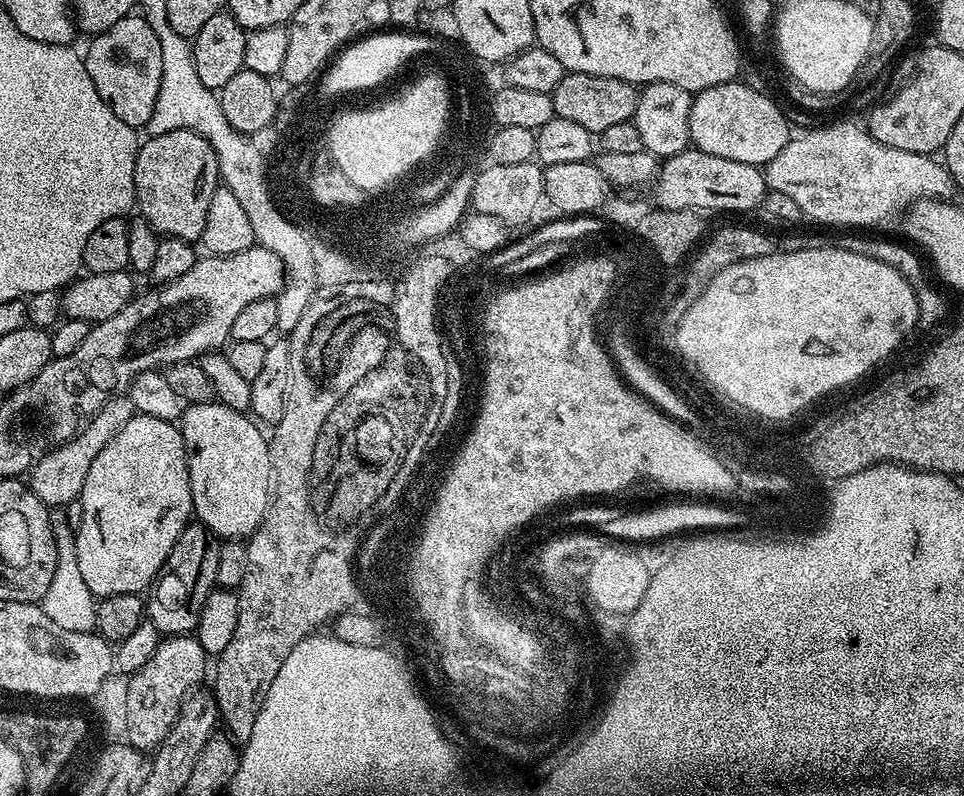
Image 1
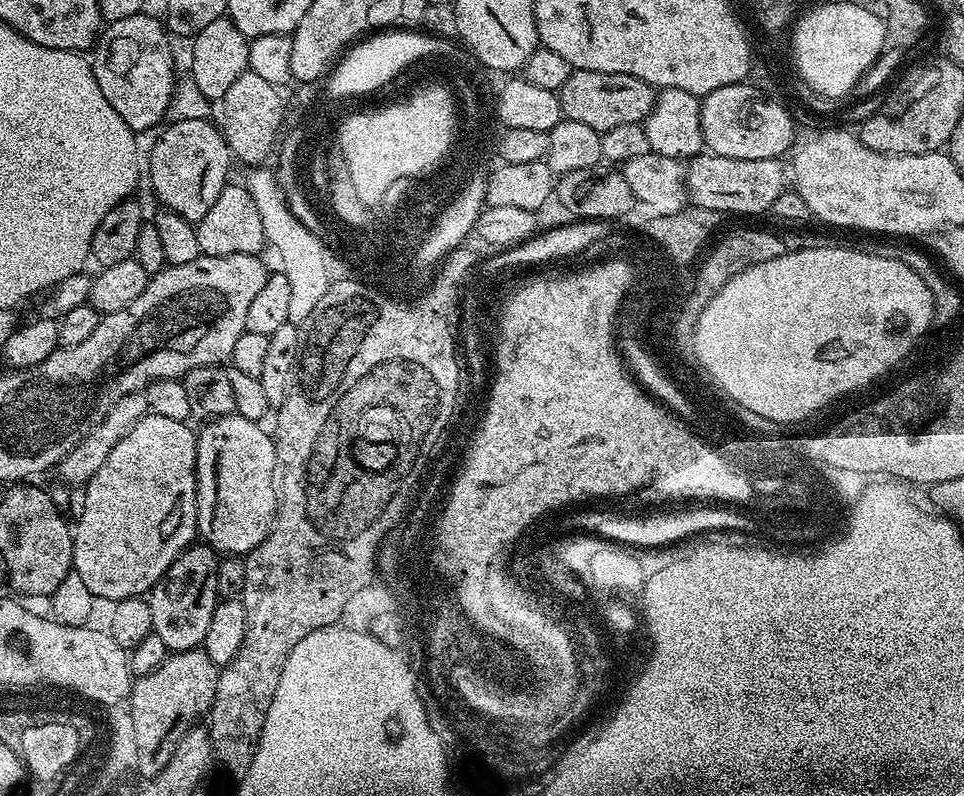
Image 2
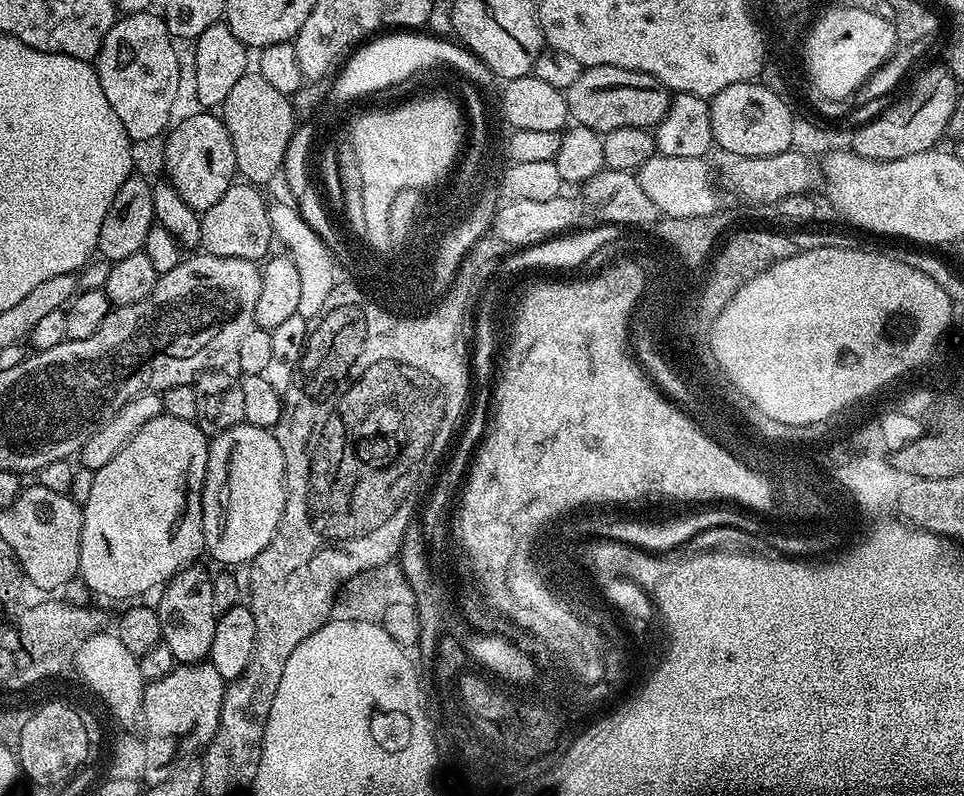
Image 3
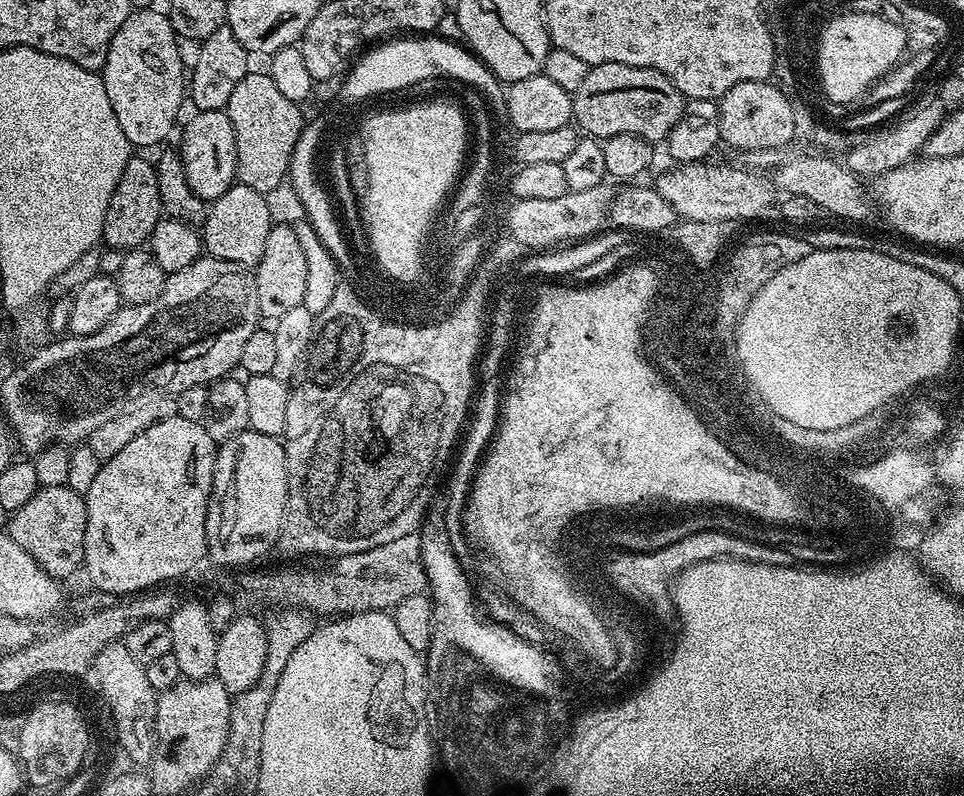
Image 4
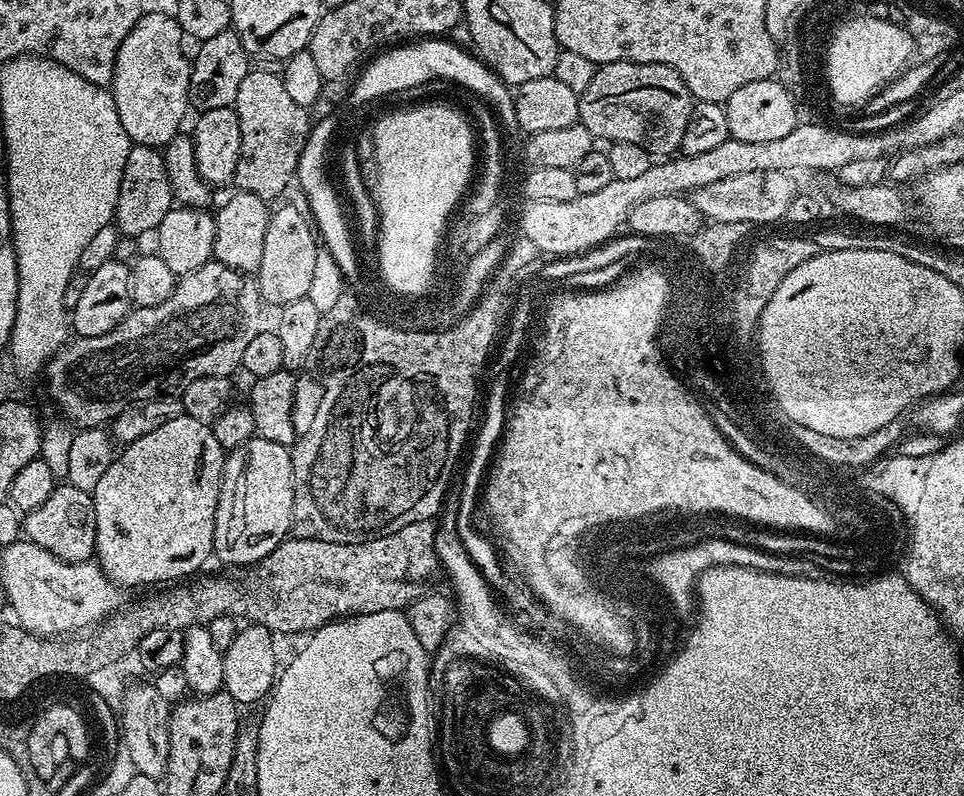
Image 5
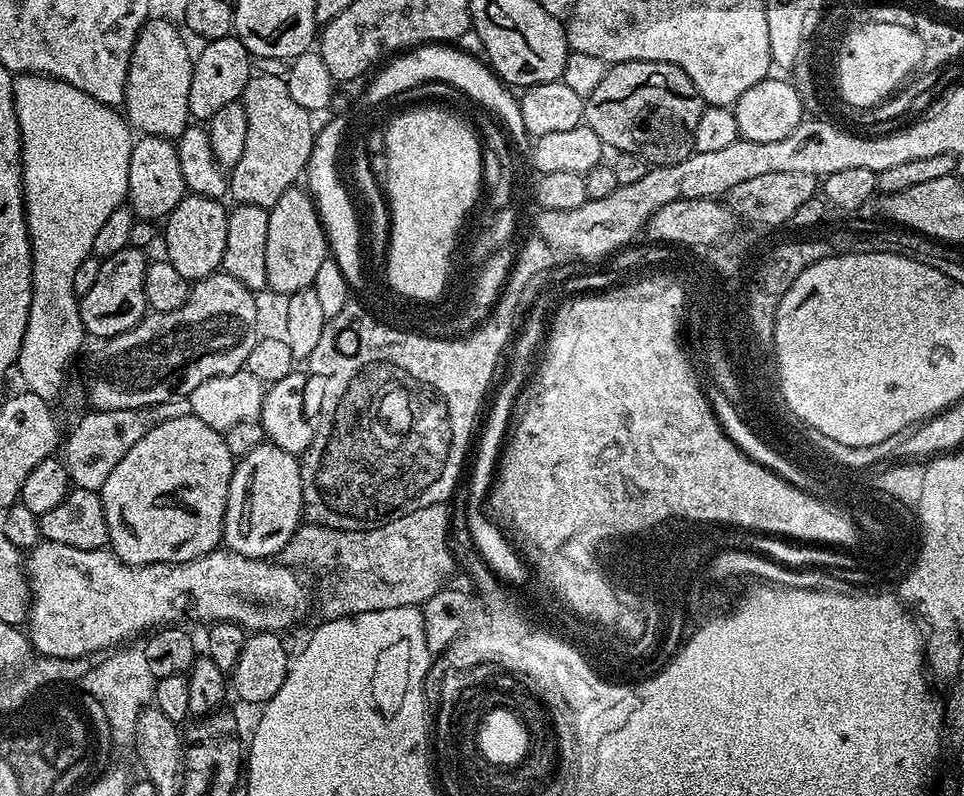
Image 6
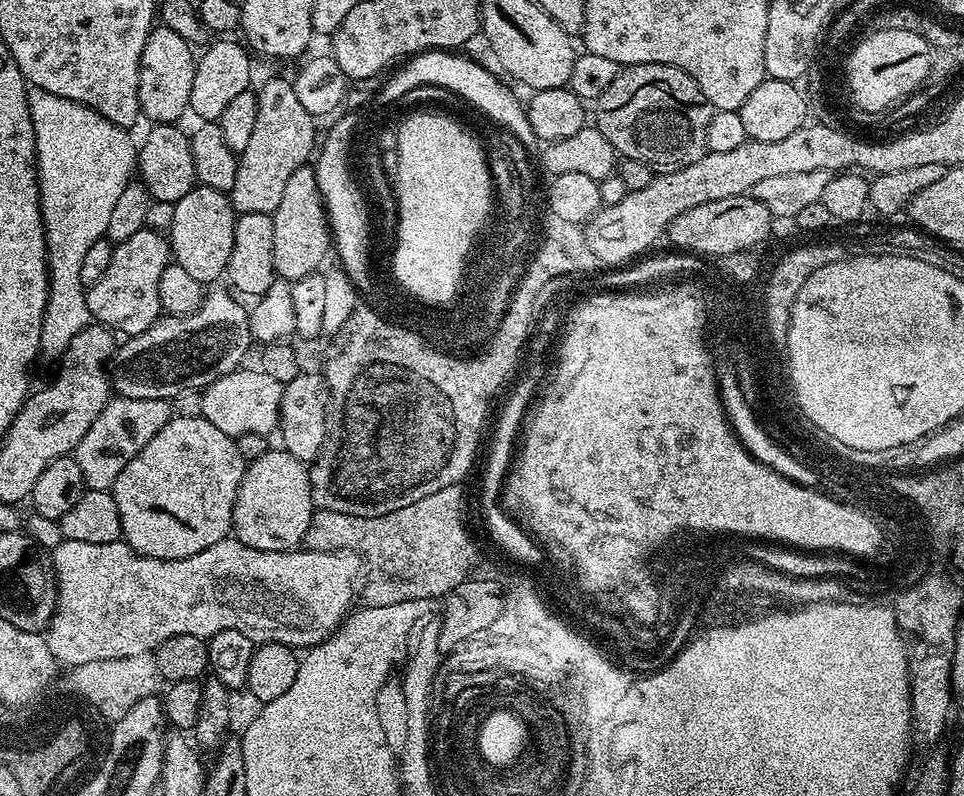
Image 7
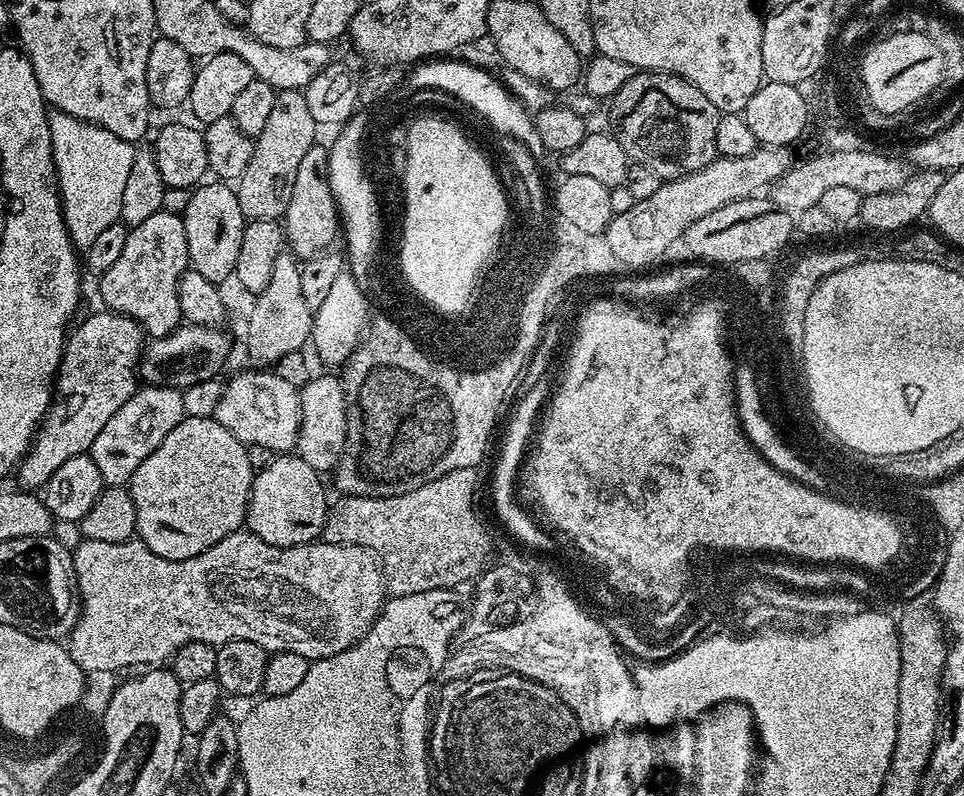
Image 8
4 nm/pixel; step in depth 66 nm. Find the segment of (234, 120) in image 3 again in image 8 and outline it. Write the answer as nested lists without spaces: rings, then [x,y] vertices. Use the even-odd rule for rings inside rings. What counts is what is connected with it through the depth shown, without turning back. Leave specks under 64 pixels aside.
[[[277,91],[274,110],[270,110],[270,119],[266,126],[254,138],[250,166],[235,181],[238,206],[248,220],[280,220],[290,202],[290,190],[294,186],[294,174],[298,174],[298,165],[310,146],[317,143],[318,125],[310,118],[310,109],[306,107],[303,91]]]

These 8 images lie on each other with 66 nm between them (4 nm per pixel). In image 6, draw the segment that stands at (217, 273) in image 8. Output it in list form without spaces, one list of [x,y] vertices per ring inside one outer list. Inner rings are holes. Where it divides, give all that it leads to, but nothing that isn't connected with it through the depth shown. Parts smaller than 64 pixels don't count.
[[[188,194],[185,195],[182,202],[178,202],[178,206],[174,206],[172,213],[163,221],[165,252],[163,252],[163,255],[168,263],[174,266],[174,270],[178,270],[178,274],[182,274],[184,280],[189,282],[205,280],[207,276],[212,275],[223,265],[229,209],[223,208],[222,205],[223,203],[220,200],[215,200],[209,196]]]

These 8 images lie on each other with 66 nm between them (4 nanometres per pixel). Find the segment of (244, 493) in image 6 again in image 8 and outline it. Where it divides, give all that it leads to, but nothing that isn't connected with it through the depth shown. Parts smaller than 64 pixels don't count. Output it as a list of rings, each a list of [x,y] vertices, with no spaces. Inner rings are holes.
[[[280,454],[252,477],[252,489],[246,515],[247,531],[253,532],[270,546],[298,546],[321,539],[324,519],[328,517],[330,500],[324,497],[321,473],[302,462],[295,454]]]

